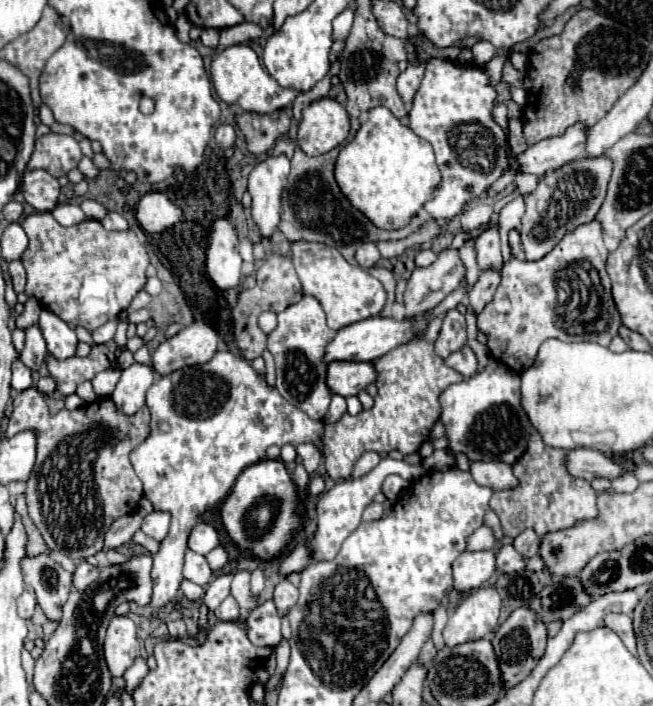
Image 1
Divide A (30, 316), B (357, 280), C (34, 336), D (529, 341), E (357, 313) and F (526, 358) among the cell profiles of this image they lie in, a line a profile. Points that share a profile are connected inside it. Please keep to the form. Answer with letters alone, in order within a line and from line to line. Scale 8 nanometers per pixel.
A
B E
C
D F

